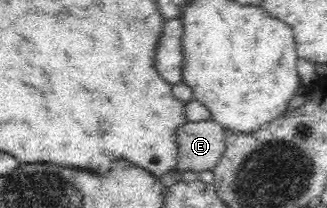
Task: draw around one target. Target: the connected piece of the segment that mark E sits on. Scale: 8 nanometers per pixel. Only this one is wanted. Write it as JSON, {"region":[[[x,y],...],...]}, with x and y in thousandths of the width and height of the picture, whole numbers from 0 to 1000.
{"region":[[[654,582],[572,587],[541,625],[541,707],[547,707],[538,817],[554,832],[627,827],[651,817],[667,779],[685,755],[688,702],[688,615],[682,601]]]}

